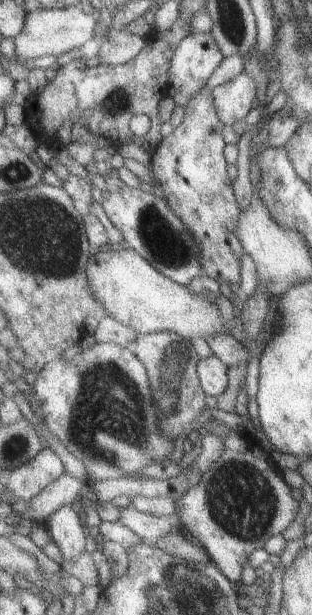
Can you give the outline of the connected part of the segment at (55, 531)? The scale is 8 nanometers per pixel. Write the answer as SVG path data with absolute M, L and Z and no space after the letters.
M71 504L63 505L44 524L50 538L55 541L67 561L73 561L86 553L85 524Z

